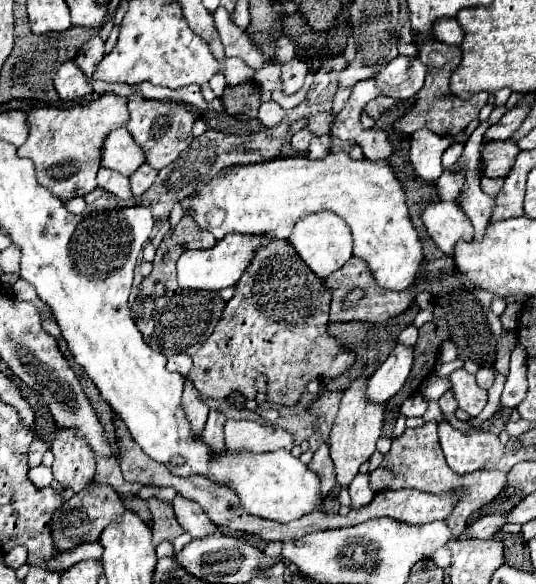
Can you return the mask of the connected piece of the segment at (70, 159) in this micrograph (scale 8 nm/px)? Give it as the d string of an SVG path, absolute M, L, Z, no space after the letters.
M104 94L84 106L70 110L40 108L26 114L28 140L18 148L18 156L30 158L36 166L38 184L60 200L86 196L96 188L96 172L100 168L100 148L108 132L120 128L128 120L128 98Z

